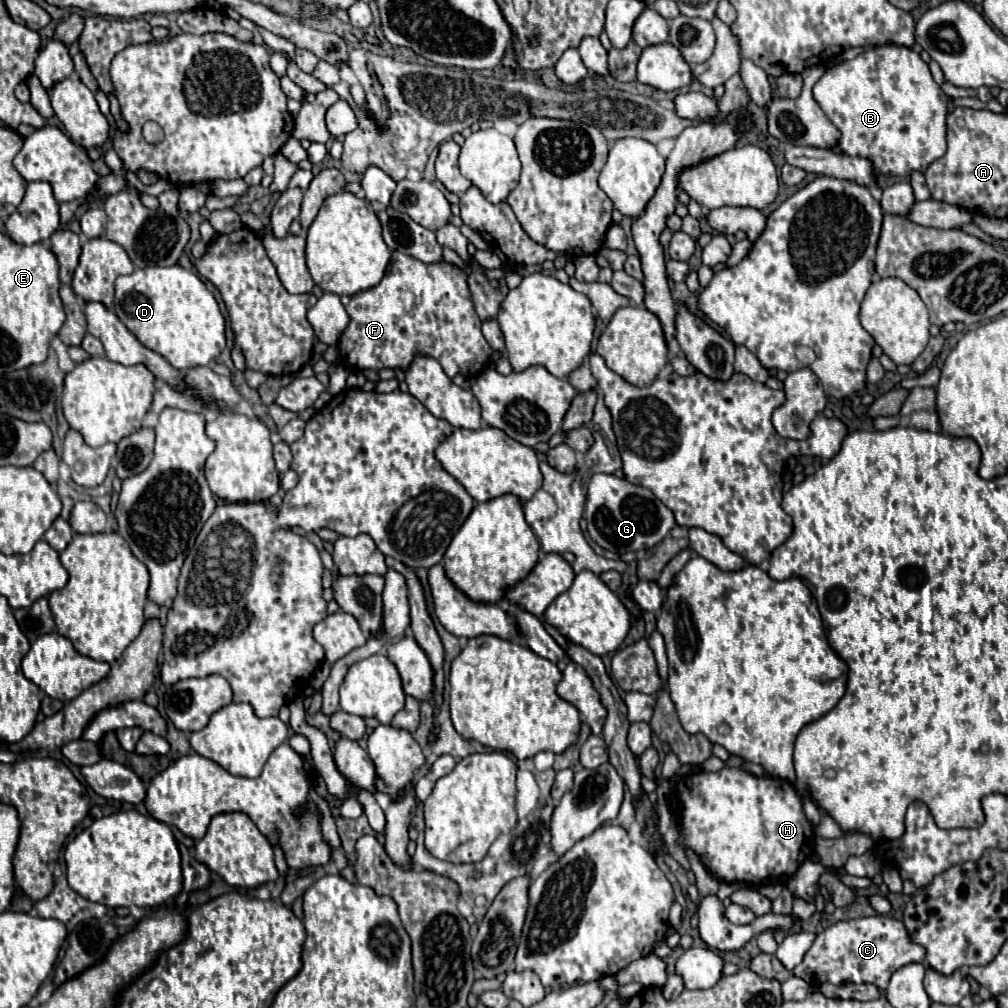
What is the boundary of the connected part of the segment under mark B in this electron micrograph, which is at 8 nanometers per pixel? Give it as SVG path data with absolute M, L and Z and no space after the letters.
M883 45L859 53L855 59L835 65L823 73L813 87L813 97L831 123L841 131L835 145L837 153L869 159L877 175L907 177L913 171L925 173L927 167L945 155L945 115L949 97L933 81L927 63L909 47Z

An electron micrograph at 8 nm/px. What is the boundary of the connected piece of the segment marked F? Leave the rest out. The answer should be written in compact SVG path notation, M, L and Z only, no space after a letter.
M395 251L381 283L373 289L353 295L347 305L347 313L351 317L351 323L339 339L339 355L349 369L381 371L389 367L401 369L405 373L413 365L413 359L417 355L423 355L437 359L443 371L449 377L455 377L459 373L475 375L481 367L487 365L493 355L493 349L481 333L481 319L475 315L471 291L467 285L467 273L447 261L423 263L419 259L411 259L409 255Z

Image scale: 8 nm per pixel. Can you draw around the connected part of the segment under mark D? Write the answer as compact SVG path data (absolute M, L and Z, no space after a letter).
M181 265L173 267L143 267L135 269L131 275L119 275L115 285L115 315L125 323L125 327L151 351L163 355L175 369L185 371L191 367L205 367L215 361L225 349L225 319L213 293L205 283Z

